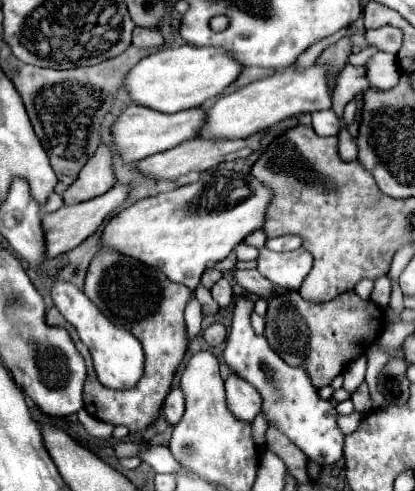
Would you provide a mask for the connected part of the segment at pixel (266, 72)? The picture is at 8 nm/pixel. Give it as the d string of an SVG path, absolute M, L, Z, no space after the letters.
M246 68L240 76L238 76L238 80L226 90L226 92L234 92L234 90L238 90L238 88L242 88L242 86L246 86L246 84L250 84L252 80L260 80L260 78L266 78L266 76L270 76L274 70L272 68Z

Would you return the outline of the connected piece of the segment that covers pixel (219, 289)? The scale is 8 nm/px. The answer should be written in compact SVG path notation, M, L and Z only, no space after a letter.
M220 278L220 280L210 288L210 292L212 292L212 298L220 304L222 310L226 310L226 308L232 306L234 294L232 294L232 286L230 286L230 282L228 282L226 278Z

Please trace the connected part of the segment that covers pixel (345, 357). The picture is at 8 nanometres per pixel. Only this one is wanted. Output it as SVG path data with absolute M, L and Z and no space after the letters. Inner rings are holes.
M290 290L280 294L268 304L268 314L266 314L266 332L264 336L268 338L268 344L272 350L288 364L288 366L304 366L308 372L312 386L322 388L328 386L330 380L338 374L342 374L342 366L348 362L360 358L366 354L366 350L380 338L380 332L384 330L384 310L374 304L372 300L360 298L356 292L344 292L336 296L330 302L310 302L300 296L300 292Z

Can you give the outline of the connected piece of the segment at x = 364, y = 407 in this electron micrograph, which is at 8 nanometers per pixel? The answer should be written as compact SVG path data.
M362 382L362 384L358 386L358 390L350 396L350 400L354 402L354 408L356 408L356 412L360 412L360 414L366 414L366 412L372 410L372 398L370 398L368 384L366 384L366 382Z

